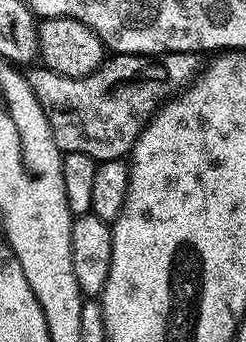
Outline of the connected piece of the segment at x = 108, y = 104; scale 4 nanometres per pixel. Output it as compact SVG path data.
M178 51L168 55L120 55L104 58L103 64L85 77L65 77L51 71L46 65L35 65L26 72L29 85L37 97L45 117L51 123L51 132L60 151L85 153L96 161L123 159L135 146L141 133L156 112L180 91L188 88L200 74L200 56L194 51Z

